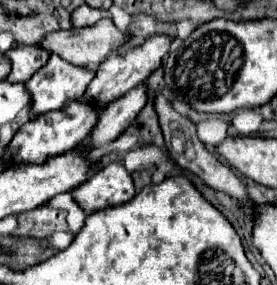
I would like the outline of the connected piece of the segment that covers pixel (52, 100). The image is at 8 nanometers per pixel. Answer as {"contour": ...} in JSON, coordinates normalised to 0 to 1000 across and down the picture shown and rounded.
{"contour":[[[181,196],[173,225],[87,295],[116,344],[108,393],[123,407],[152,407],[181,386],[238,379],[245,358],[296,344],[332,274],[339,253],[260,232],[209,196]]]}

